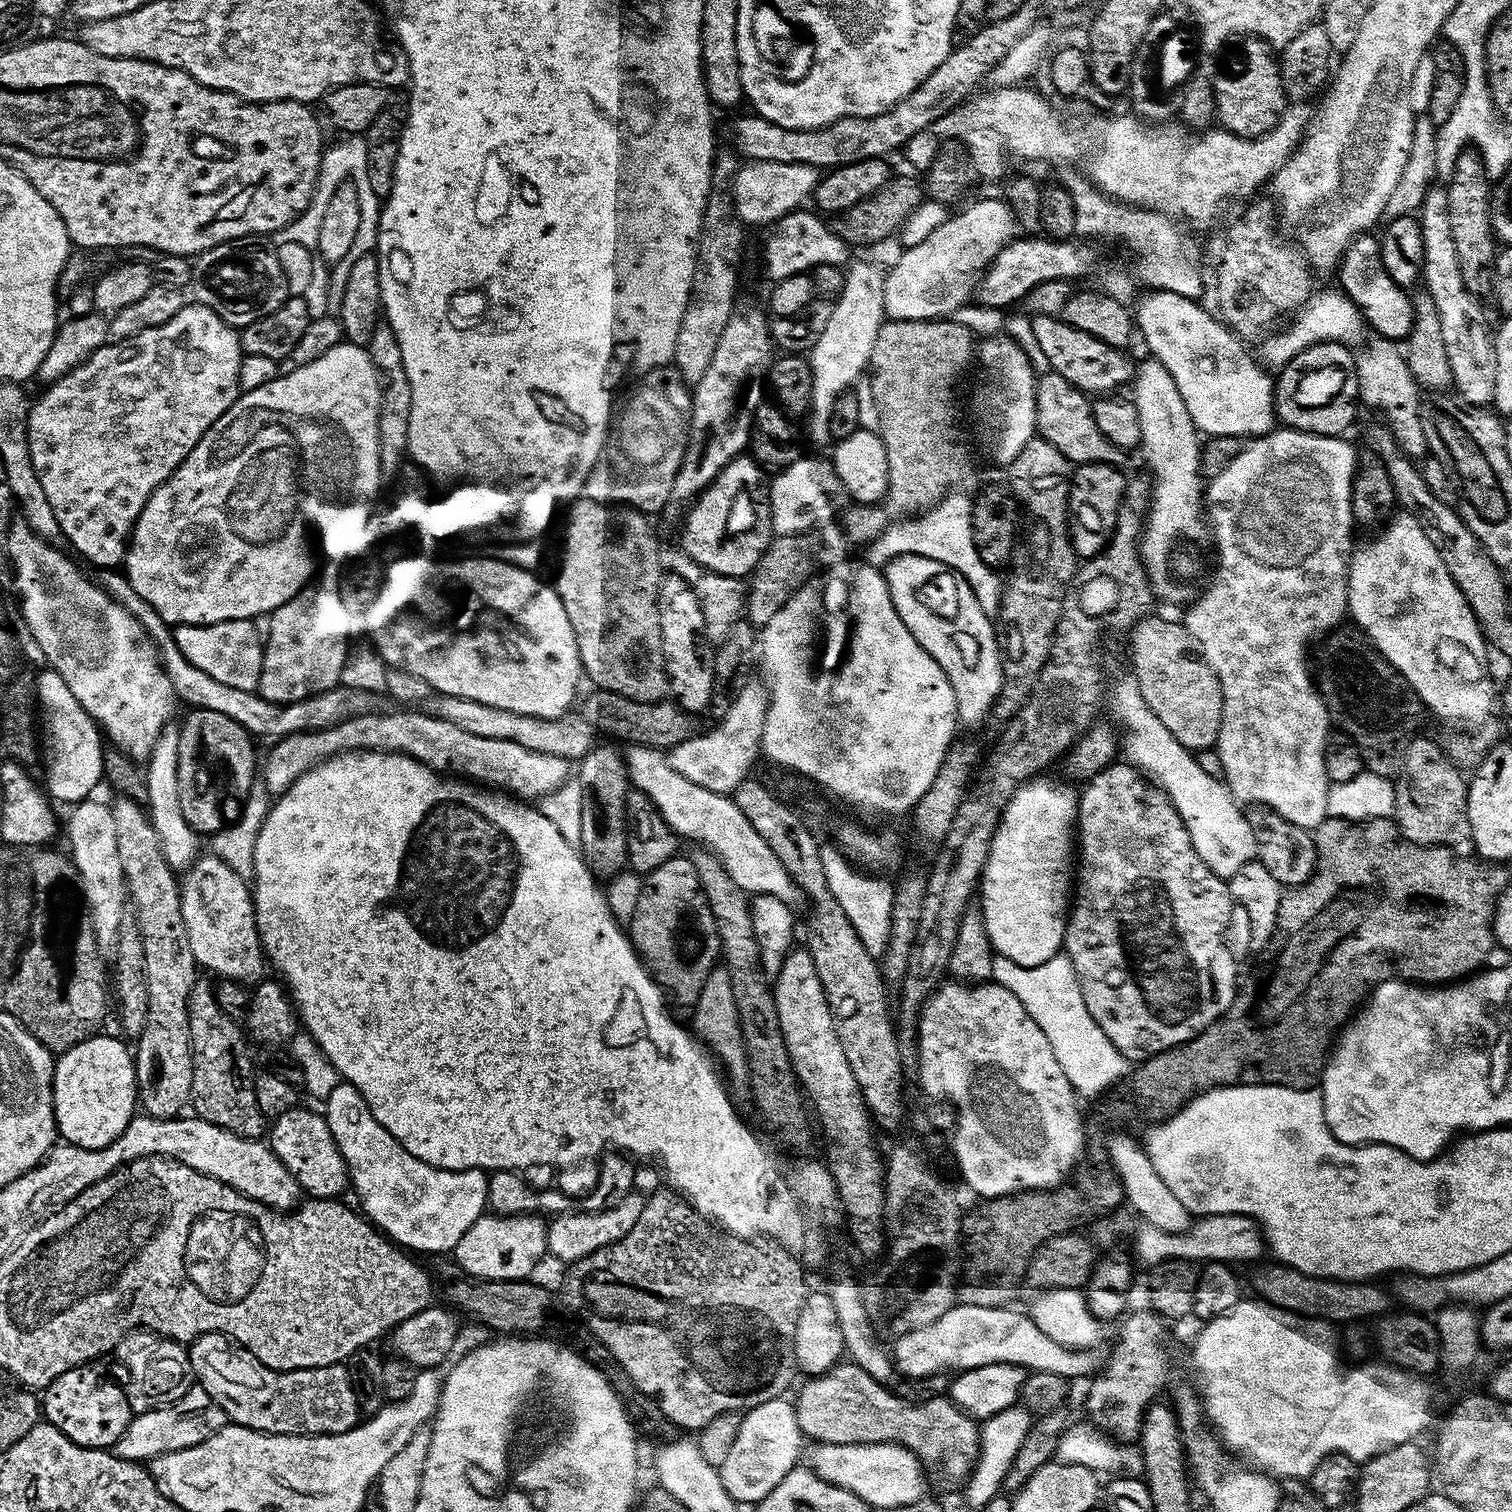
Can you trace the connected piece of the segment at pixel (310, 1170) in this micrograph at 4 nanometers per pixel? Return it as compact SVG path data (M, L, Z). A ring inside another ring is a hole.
M297 1106L275 1117L270 1124L270 1143L274 1154L309 1197L336 1198L343 1188L349 1187L348 1167L334 1142L334 1134L330 1134L330 1126L319 1111L311 1112L308 1108Z

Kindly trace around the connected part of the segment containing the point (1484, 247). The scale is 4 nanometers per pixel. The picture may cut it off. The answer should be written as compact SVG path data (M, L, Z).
M1465 150L1459 155L1446 187L1448 194L1444 209L1450 223L1458 266L1463 280L1467 284L1473 284L1482 270L1486 272L1491 269L1496 253L1496 240L1491 224L1492 201L1489 200L1491 185L1477 153Z

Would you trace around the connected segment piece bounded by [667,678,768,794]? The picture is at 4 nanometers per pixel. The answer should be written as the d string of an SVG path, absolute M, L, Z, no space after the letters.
M763 679L743 681L744 688L735 689L731 697L732 705L724 720L715 725L713 732L705 736L696 734L691 739L674 745L667 753L670 766L698 786L706 790L735 793L742 781L749 779L752 763L761 755L762 734L766 726L768 709L768 684Z

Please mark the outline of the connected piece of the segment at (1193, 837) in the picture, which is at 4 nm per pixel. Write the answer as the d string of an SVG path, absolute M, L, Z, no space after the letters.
M1135 679L1120 680L1116 685L1111 685L1110 695L1107 697L1108 704L1112 707L1113 716L1124 726L1125 736L1122 736L1122 756L1133 768L1146 774L1149 781L1155 782L1163 788L1164 793L1172 800L1172 805L1176 807L1176 812L1182 818L1186 830L1190 834L1190 842L1194 850L1198 850L1198 858L1206 862L1206 866L1215 876L1225 878L1232 877L1244 863L1251 861L1256 854L1256 843L1252 828L1248 824L1248 817L1242 811L1241 805L1237 803L1231 792L1228 791L1223 779L1211 776L1202 765L1199 764L1197 757L1189 752L1187 748L1158 722L1158 718L1146 706L1142 694L1138 690Z

